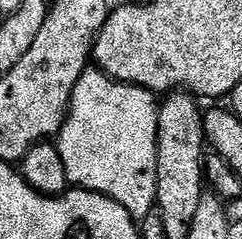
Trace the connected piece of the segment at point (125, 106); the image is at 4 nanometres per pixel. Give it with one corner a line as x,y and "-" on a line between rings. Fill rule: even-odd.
98,67
85,69
82,79
78,79
78,87
74,87
68,118
54,138
58,155
62,155
62,164
66,167
69,186
106,195
114,199
114,203
122,203
122,207
126,207
126,211
130,211
130,215
137,219
153,213
156,209
158,179
156,136
159,114
157,94
140,85
128,85
125,81
116,81

